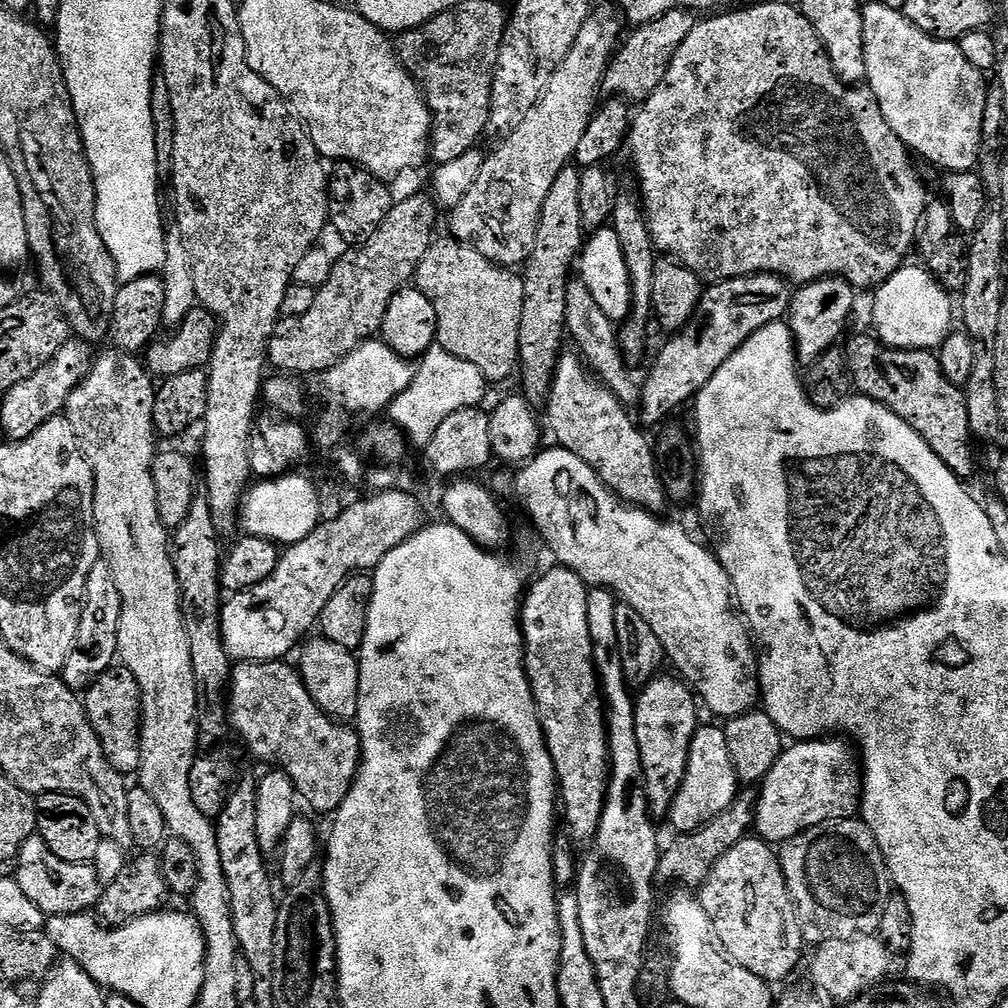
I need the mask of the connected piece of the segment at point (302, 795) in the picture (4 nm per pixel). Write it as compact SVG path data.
M241 660L233 667L232 679L226 693L231 727L248 743L248 748L260 760L273 760L296 787L296 795L316 812L335 813L342 806L346 794L360 769L360 733L348 722L337 722L327 716L310 698L299 671L284 660Z

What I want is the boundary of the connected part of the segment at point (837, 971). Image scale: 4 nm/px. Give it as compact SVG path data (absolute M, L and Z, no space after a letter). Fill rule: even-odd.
M879 935L859 936L853 940L839 940L821 944L812 956L812 980L817 989L833 1002L847 1002L863 997L867 988L872 988L888 972L894 960L893 953Z

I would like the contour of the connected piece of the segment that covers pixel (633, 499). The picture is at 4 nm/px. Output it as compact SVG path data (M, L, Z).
M565 351L561 355L556 367L552 389L546 401L547 431L548 428L552 431L552 436L556 439L553 441L559 447L570 450L570 454L578 454L578 458L582 458L582 462L586 462L586 466L590 466L590 470L598 474L600 481L624 503L645 508L648 512L663 513L666 493L660 477L660 466L656 463L653 441L651 439L648 441L643 436L641 425L634 419L633 413L621 404L620 399L599 378L593 375L589 365L575 351L572 351L573 353L571 351Z

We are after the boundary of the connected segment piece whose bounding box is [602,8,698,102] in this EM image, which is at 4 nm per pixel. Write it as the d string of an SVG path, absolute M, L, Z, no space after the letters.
M675 8L639 25L635 29L636 33L617 47L616 55L608 63L602 85L603 95L608 98L623 98L629 102L643 102L650 94L654 94L654 90L658 90L658 82L666 78L670 62L674 62L674 54L678 54L678 46L686 42L696 23L698 16L695 11Z

